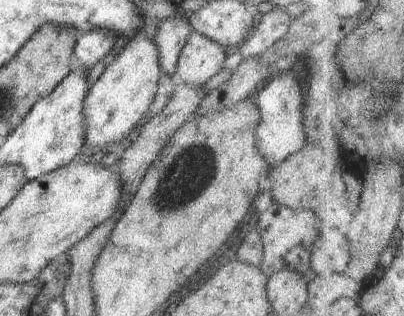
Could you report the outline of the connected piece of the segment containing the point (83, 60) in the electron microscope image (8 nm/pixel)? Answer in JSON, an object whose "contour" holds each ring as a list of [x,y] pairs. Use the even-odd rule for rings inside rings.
{"contour":[[[106,29],[94,31],[77,31],[76,45],[73,56],[75,63],[90,70],[96,63],[100,63],[116,45],[116,37]]]}

